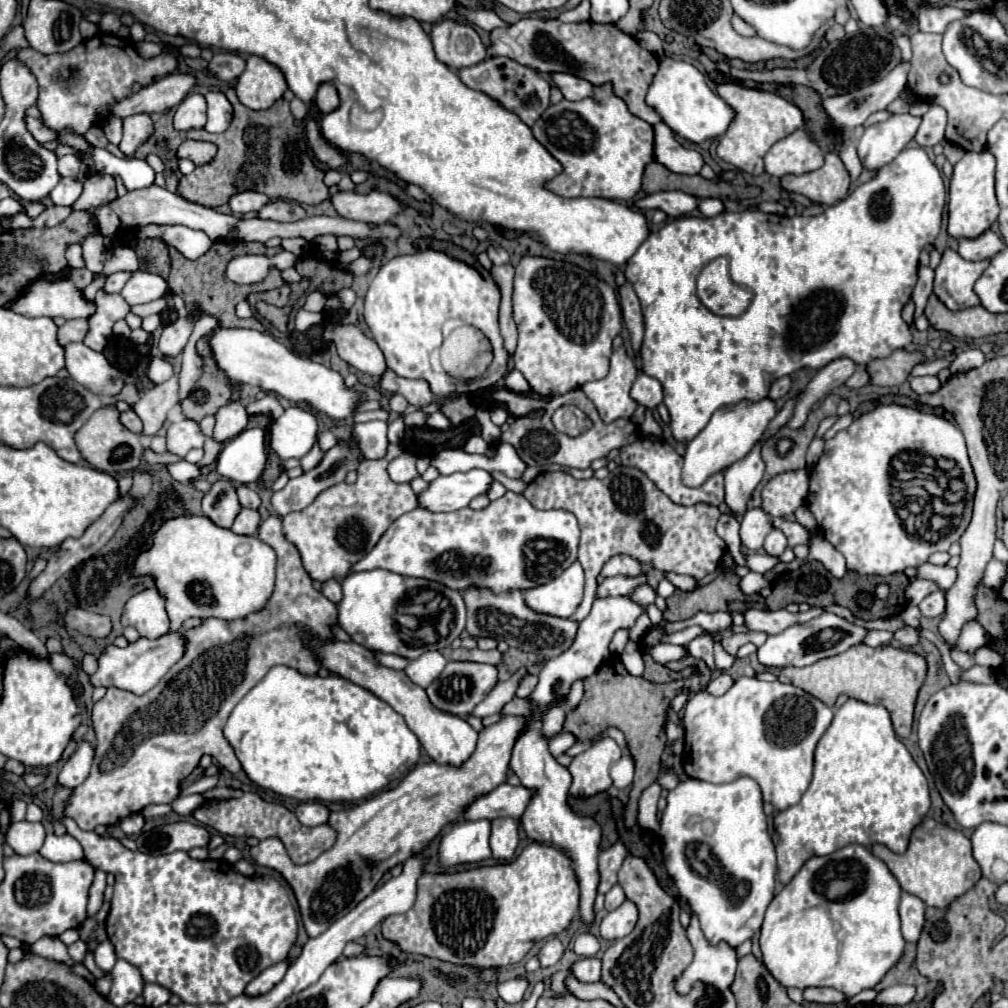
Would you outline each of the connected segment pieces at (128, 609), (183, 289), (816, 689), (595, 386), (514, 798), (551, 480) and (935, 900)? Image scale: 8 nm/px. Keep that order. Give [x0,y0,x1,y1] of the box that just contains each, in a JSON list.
[[120,587,170,639],[168,239,286,331],[778,643,928,737],[582,339,638,423],[464,783,532,821],[524,465,726,623],[872,817,982,907]]

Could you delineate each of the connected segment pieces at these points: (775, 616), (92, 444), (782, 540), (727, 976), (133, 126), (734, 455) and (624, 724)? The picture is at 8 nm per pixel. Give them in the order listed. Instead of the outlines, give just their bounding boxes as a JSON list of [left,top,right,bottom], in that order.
[[744,607,824,635],[74,405,142,475],[764,527,788,557],[676,913,736,991],[120,115,154,155],[682,399,776,487],[564,659,708,827]]

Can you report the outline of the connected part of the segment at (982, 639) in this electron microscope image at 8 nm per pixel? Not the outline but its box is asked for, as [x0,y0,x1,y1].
[958,623,990,653]

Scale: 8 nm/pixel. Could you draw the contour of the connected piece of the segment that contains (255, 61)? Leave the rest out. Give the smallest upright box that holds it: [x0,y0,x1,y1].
[236,57,286,109]

